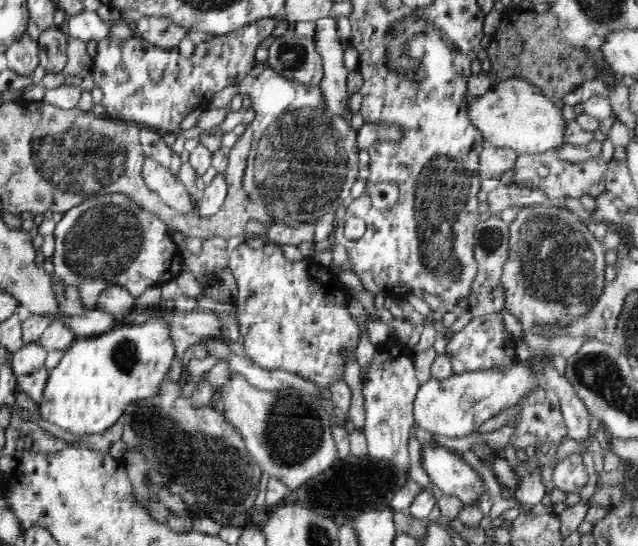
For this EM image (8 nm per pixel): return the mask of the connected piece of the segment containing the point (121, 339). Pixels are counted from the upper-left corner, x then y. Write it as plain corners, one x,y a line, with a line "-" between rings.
149,319
142,324
121,324
95,338
76,338
64,351
62,359
50,371
44,393
38,403
40,417
80,436
104,433
118,422
132,401
147,400
156,395
160,383
167,378
175,357
174,339
168,319

